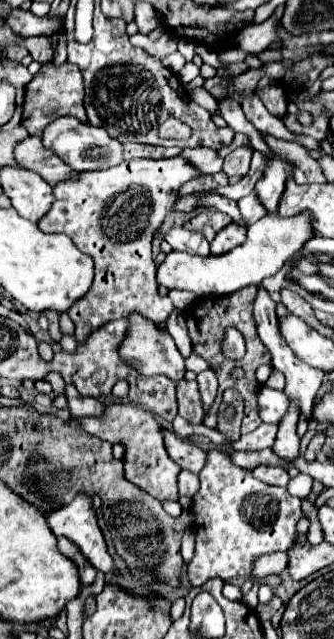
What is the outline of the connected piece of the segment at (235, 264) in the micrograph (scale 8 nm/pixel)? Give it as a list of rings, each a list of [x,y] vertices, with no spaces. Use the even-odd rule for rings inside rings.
[[[301,210],[295,216],[281,218],[279,214],[269,214],[259,222],[249,226],[247,240],[235,250],[223,256],[191,256],[181,252],[169,252],[161,266],[157,266],[157,284],[165,288],[191,290],[197,296],[223,296],[237,292],[249,284],[259,286],[261,280],[277,274],[281,266],[297,252],[301,246],[313,238],[317,230],[313,230],[313,214],[309,210]]]

